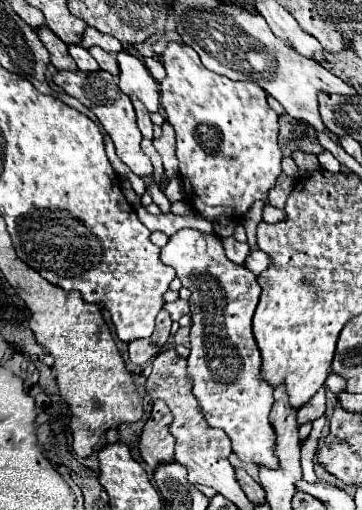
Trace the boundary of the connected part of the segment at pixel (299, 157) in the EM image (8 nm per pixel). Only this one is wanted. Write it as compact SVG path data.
M300 149L298 151L294 151L292 153L292 159L298 163L298 167L300 167L300 173L302 175L310 175L312 171L316 171L320 165L318 165L318 159L316 159L316 155L308 155L308 153L302 153Z

